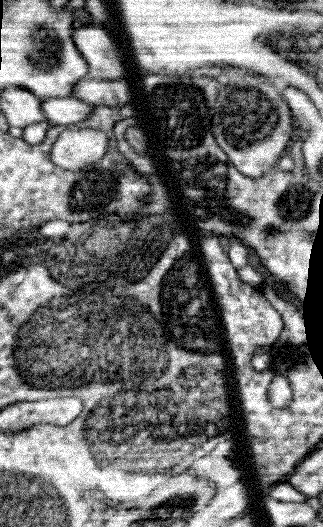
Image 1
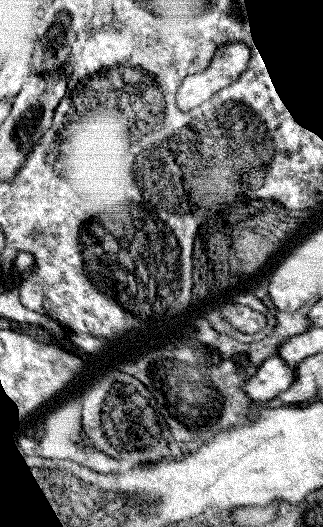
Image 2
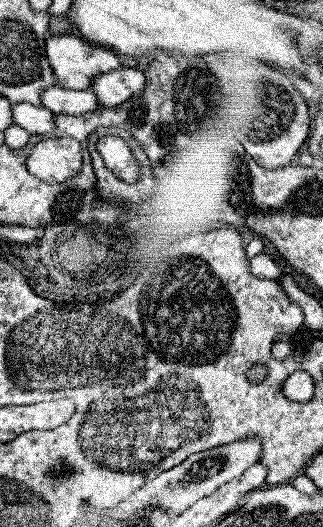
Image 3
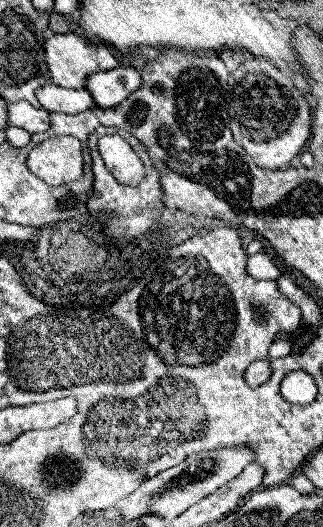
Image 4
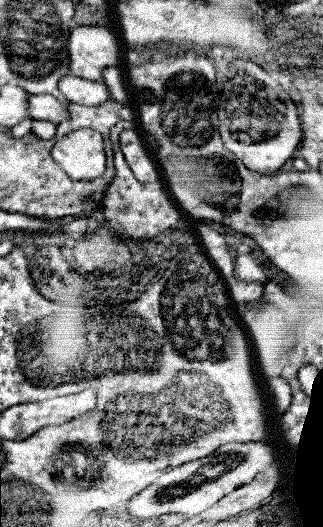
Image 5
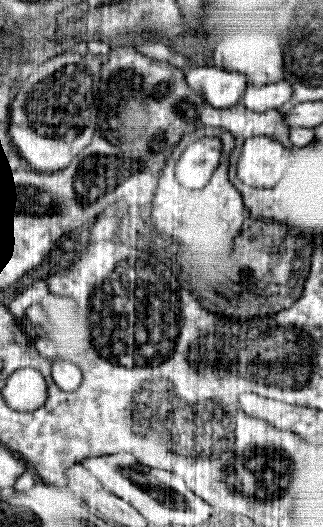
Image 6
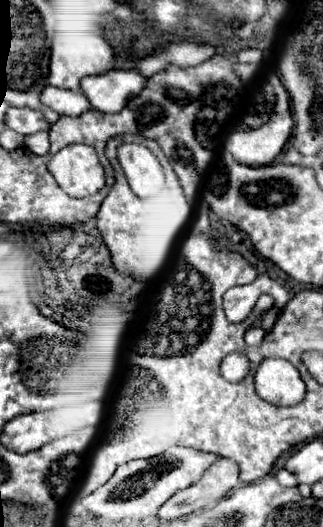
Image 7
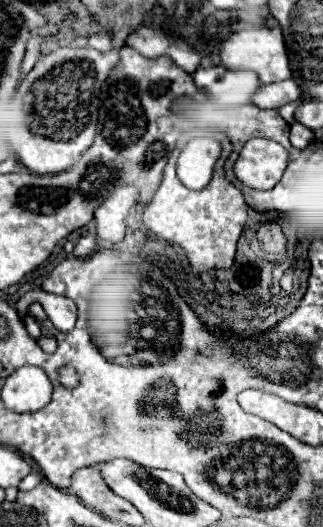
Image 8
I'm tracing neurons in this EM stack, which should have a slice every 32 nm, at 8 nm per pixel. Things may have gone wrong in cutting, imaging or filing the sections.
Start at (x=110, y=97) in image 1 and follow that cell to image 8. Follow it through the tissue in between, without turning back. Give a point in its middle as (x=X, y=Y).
(x=271, y=97)

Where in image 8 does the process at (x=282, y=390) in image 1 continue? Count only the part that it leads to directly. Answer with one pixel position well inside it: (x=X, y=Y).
(x=27, y=389)

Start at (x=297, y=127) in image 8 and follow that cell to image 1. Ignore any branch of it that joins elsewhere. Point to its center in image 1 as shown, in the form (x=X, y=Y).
(x=35, y=134)

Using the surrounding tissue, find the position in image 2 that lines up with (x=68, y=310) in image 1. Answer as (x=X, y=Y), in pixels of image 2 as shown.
(x=243, y=181)

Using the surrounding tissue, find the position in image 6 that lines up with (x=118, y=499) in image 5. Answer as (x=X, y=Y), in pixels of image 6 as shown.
(x=216, y=503)

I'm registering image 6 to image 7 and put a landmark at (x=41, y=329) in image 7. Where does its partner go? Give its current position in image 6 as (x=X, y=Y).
(x=292, y=324)

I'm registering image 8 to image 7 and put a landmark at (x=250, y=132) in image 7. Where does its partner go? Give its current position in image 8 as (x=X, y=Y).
(x=51, y=141)

